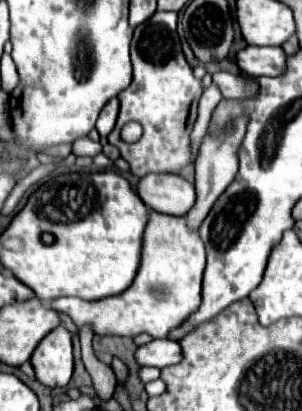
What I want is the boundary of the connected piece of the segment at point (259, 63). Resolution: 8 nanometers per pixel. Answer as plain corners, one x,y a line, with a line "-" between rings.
245,47
235,55
235,61
251,77
277,77
285,71
285,57
281,47

